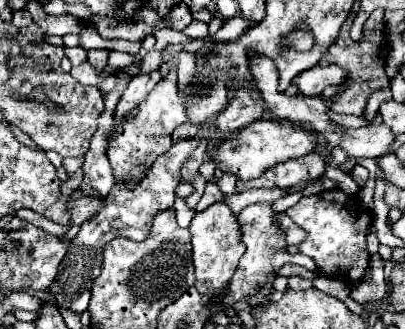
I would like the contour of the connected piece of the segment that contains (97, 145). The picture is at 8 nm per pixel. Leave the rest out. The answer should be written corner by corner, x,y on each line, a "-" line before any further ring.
117,71
117,77
121,79
119,85
109,91
103,97
105,109
97,119
97,131
91,139
91,147
85,153
85,163
83,163
83,171
85,171
85,179
81,189
89,191
89,189
97,189
101,195
109,195
111,187
115,185
115,177
111,173
111,165
107,159
107,135
113,127
113,115
115,115
115,107
123,97
123,91
127,87
127,83
131,81
131,75
127,75
125,71

